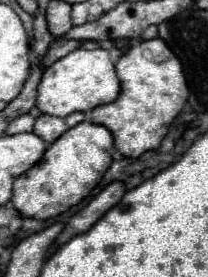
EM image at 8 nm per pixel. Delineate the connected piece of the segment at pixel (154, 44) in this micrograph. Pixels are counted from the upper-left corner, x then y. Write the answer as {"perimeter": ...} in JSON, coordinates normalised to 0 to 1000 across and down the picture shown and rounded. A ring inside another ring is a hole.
{"perimeter":[[[750,134],[625,170],[567,213],[558,264],[587,307],[577,350],[519,379],[471,379],[442,401],[442,444],[500,451],[538,473],[548,531],[587,560],[673,567],[683,552],[769,531],[817,444],[846,430],[904,357],[875,220],[769,134]]]}

